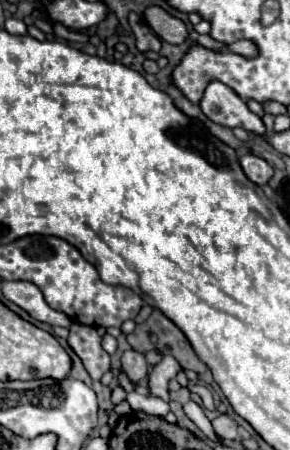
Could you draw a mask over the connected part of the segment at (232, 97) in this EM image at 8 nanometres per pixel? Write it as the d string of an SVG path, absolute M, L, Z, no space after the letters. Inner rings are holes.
M213 79L207 85L199 105L201 105L203 113L219 125L243 127L249 133L263 133L265 131L261 119L255 113L251 113L247 109L247 105L243 103L243 99L239 99L239 95L221 81Z

